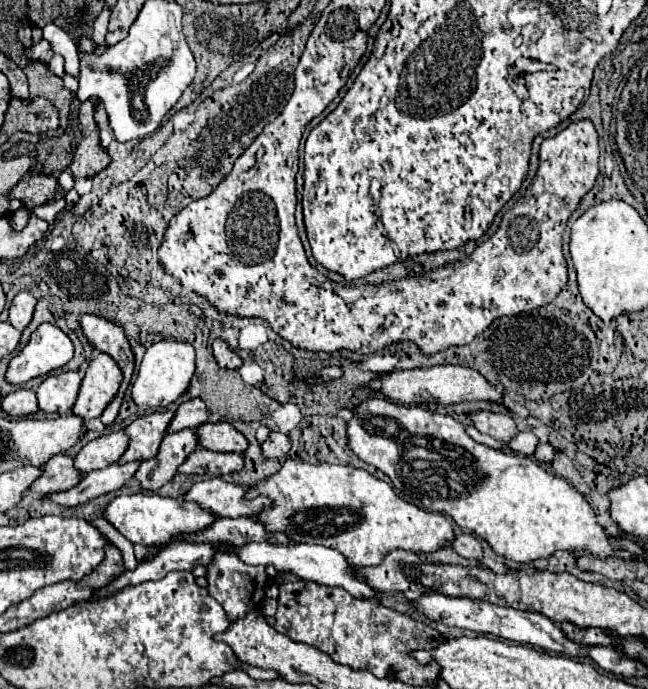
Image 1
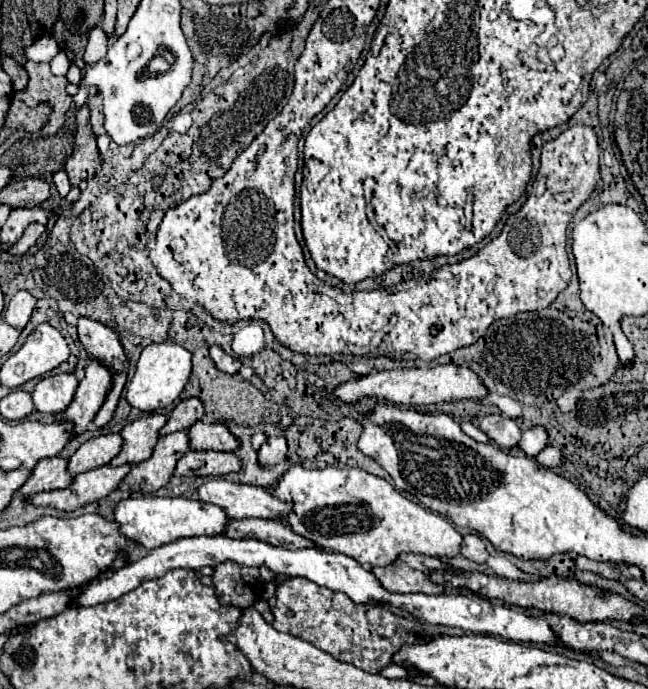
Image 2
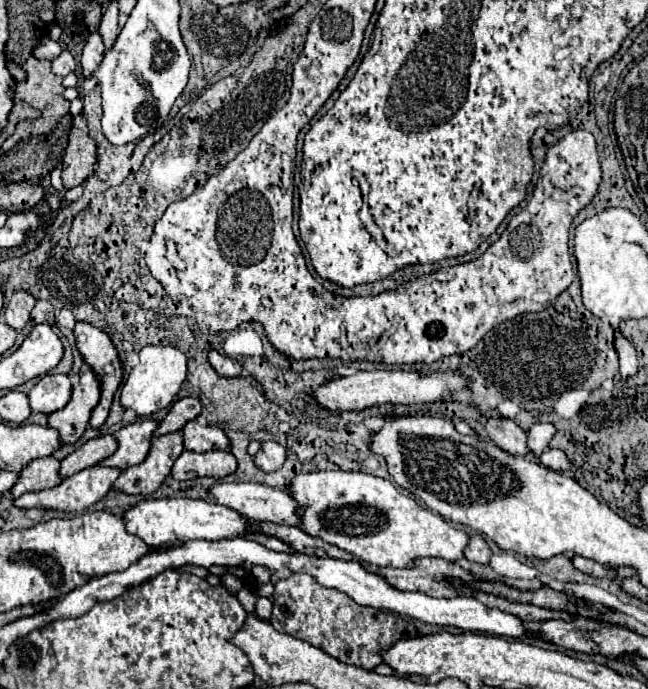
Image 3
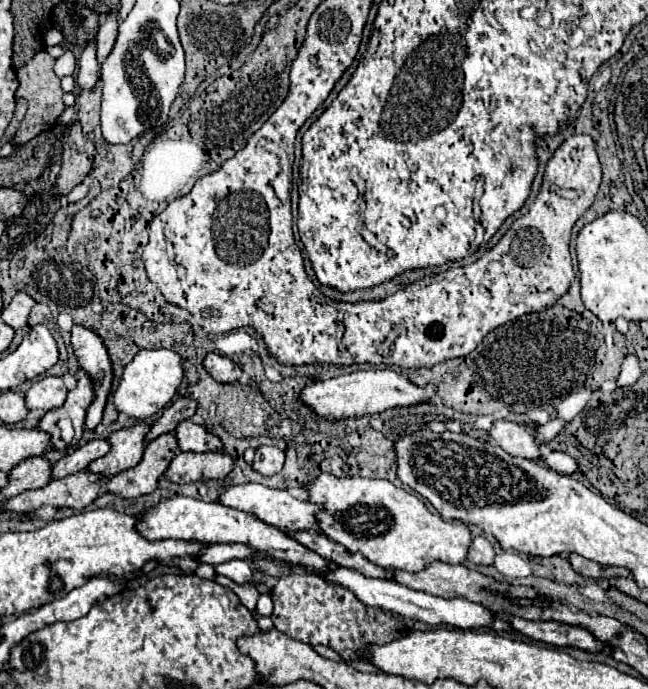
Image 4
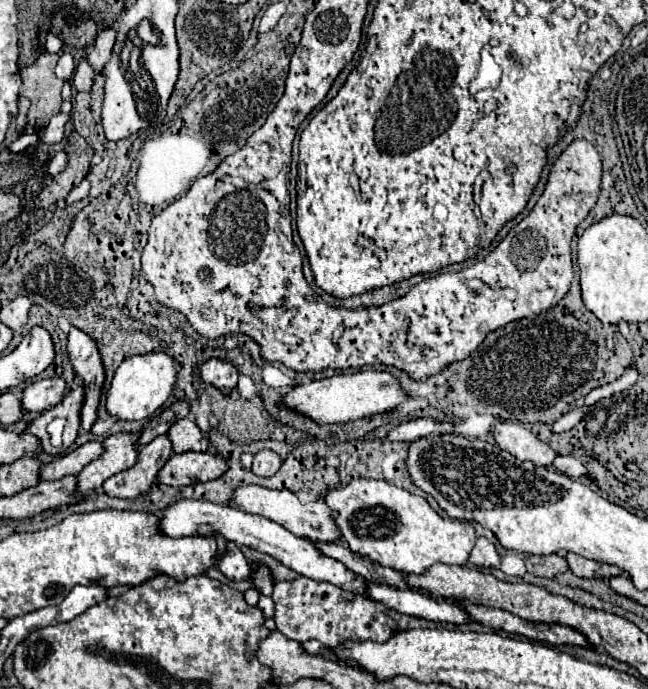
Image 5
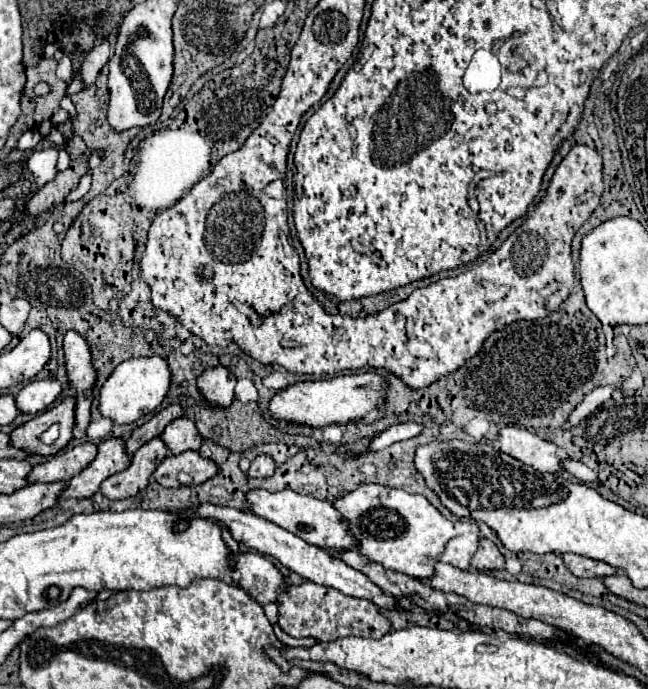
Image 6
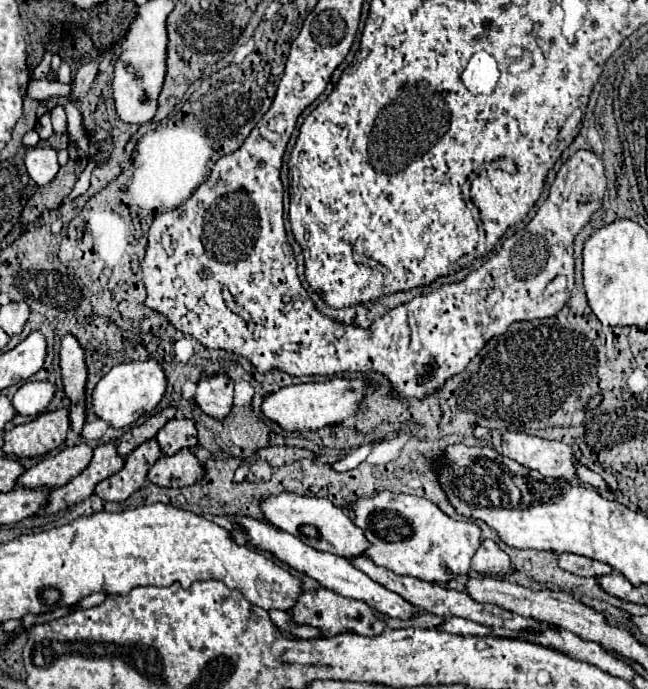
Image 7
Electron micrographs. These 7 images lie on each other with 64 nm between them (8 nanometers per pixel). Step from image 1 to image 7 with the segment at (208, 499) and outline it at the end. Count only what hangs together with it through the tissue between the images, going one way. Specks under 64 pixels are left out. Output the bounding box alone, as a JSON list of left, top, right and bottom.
[262,492,368,558]

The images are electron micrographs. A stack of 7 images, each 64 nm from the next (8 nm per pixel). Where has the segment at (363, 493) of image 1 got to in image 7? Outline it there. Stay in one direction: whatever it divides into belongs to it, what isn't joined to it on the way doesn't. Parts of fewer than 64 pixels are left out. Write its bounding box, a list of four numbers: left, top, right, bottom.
[352,492,482,582]

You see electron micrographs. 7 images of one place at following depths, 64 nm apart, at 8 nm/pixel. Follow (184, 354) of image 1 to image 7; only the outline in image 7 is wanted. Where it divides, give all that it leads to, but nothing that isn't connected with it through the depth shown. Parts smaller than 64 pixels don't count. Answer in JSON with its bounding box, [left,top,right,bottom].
[92,360,166,428]

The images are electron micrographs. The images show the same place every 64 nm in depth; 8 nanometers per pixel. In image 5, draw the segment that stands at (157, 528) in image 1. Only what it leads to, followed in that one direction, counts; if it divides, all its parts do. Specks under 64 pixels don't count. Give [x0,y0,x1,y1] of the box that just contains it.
[160,500,368,594]

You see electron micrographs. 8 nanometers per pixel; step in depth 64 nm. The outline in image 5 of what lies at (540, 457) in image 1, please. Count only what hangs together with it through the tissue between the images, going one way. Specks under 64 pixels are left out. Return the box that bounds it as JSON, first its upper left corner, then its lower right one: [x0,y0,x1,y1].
[554,456,588,478]

